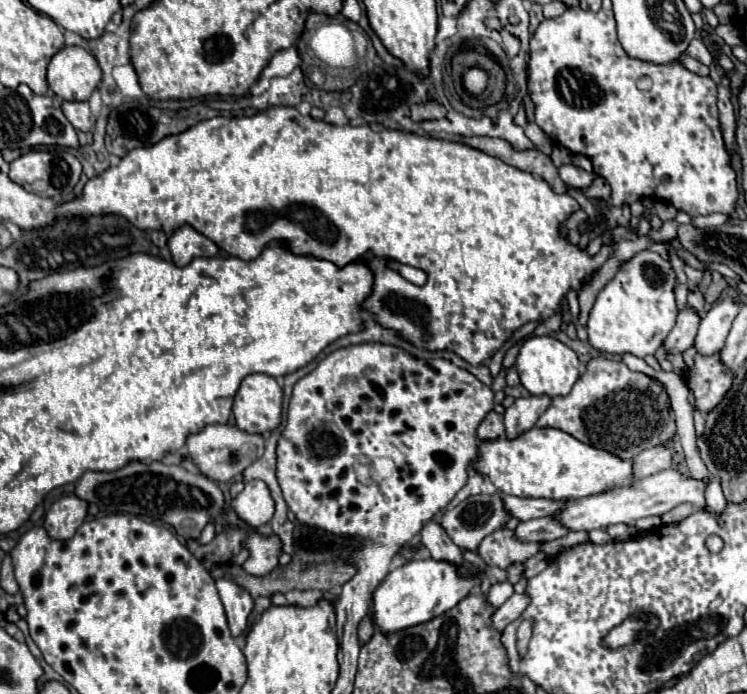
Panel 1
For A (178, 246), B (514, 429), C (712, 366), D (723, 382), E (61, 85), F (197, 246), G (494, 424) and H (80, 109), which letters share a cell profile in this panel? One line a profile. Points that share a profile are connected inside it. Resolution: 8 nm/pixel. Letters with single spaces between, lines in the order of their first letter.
A F
B
C D
E
G
H

